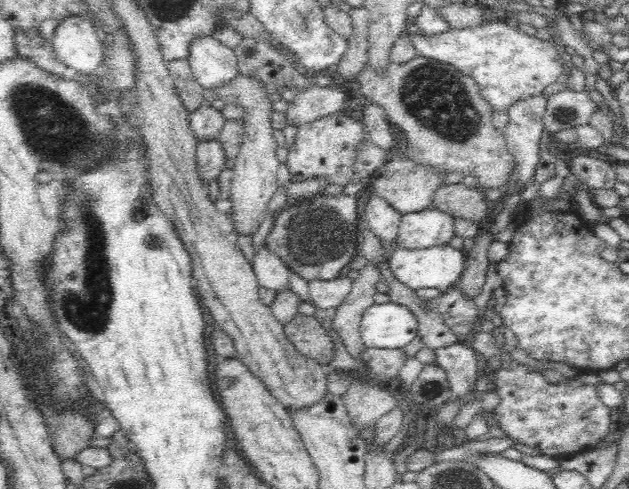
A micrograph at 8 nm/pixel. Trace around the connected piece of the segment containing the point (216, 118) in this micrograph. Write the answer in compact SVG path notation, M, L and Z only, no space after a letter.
M208 104L199 106L190 114L189 120L190 129L198 143L217 139L226 122L223 112Z

